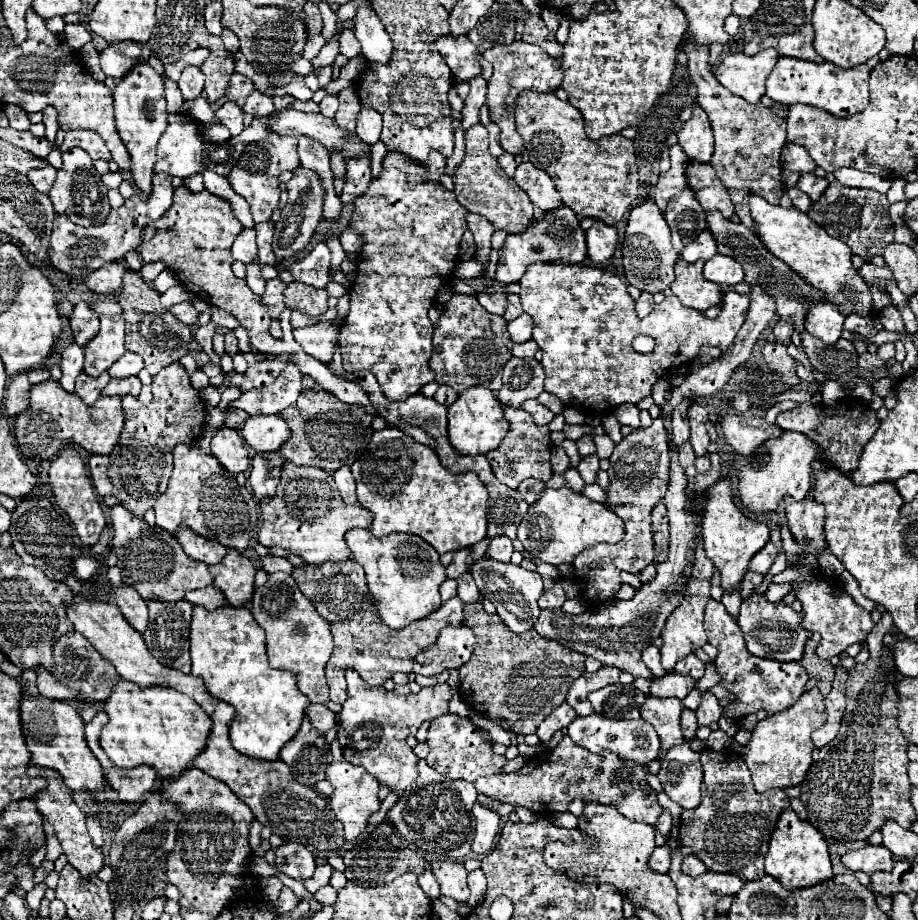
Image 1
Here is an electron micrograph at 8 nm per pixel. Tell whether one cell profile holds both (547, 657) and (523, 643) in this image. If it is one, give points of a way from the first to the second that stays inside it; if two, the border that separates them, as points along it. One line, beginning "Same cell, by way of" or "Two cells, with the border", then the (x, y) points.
Same cell, by way of (532, 655)

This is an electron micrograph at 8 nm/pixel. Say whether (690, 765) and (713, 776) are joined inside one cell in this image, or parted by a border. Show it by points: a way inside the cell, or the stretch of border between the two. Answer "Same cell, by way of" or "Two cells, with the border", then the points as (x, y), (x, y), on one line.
Two cells, with the border (684, 809), (697, 808), (700, 805), (701, 797), (703, 797), (703, 768), (699, 753)

